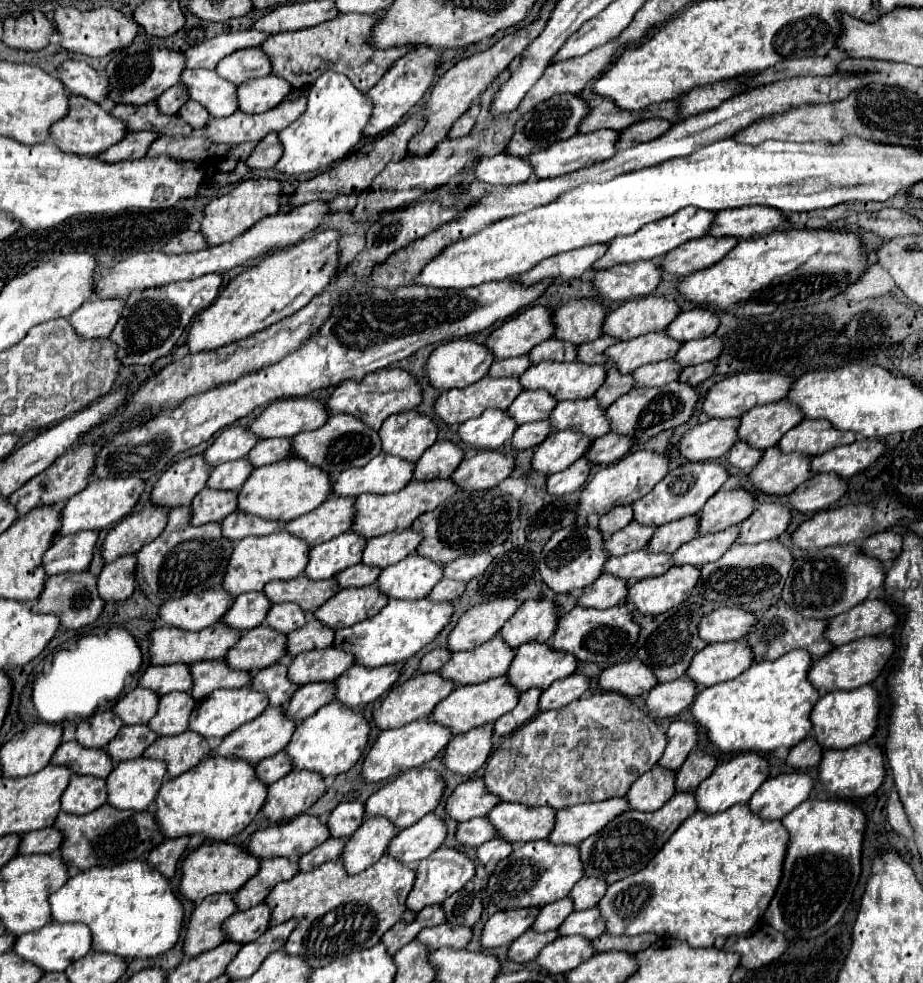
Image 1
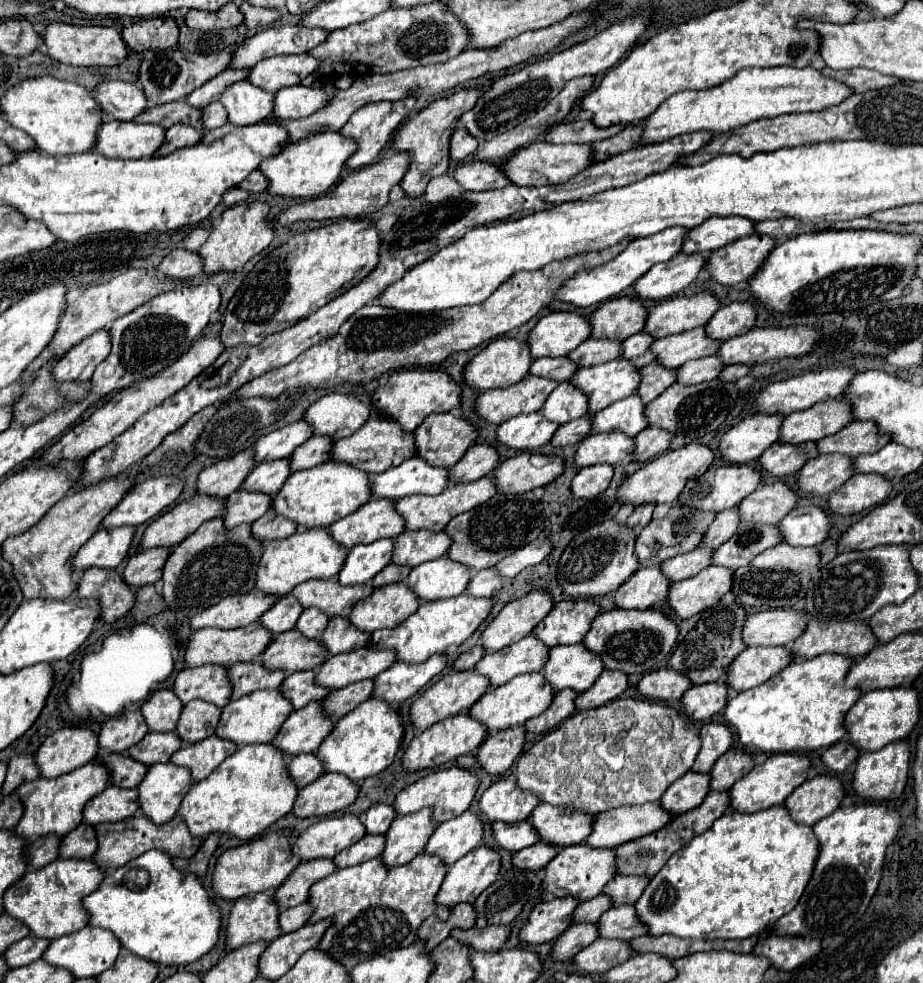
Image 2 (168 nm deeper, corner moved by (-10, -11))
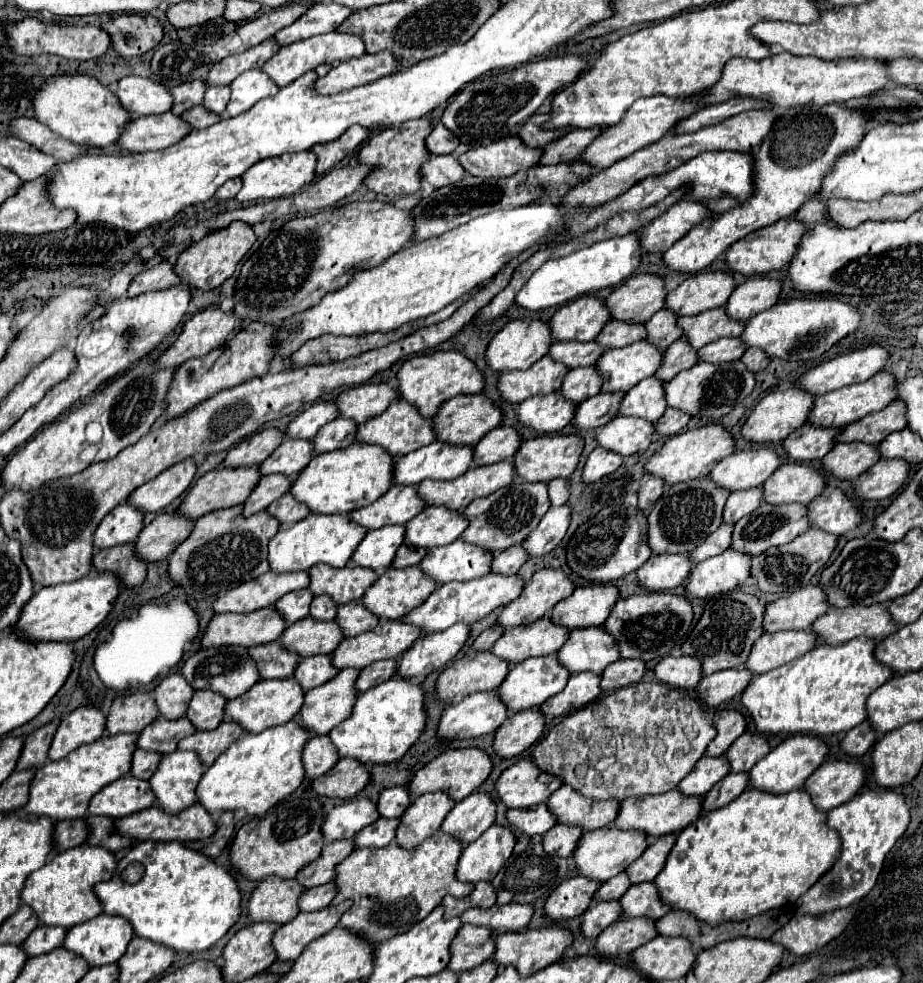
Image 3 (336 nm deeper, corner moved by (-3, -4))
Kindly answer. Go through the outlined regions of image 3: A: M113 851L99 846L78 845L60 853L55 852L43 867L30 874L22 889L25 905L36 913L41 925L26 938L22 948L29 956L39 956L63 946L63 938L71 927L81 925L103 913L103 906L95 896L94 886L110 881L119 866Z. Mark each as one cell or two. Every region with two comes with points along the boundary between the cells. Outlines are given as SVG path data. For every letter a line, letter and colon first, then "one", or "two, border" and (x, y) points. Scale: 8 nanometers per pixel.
A: two, border (41, 924), (58, 925), (69, 929)

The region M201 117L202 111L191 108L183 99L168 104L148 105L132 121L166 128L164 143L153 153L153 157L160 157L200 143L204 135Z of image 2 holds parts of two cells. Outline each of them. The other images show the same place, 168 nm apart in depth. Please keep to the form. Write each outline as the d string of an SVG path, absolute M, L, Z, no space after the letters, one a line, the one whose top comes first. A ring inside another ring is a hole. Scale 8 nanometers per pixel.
M185 99L168 102L168 104L148 105L144 112L136 116L136 124L155 124L162 128L171 128L176 124L192 125L202 129L202 111L191 108Z
M176 124L166 129L164 143L153 153L153 157L167 156L180 148L200 143L204 129L192 128L192 125Z

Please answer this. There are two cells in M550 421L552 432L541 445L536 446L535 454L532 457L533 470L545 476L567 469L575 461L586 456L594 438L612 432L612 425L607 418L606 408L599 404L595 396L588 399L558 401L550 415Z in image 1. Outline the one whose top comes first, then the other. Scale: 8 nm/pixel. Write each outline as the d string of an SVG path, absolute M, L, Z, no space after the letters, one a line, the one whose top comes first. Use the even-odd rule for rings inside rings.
M594 397L558 401L550 415L552 432L579 430L588 437L598 438L612 432L606 408Z
M579 430L551 432L547 439L536 446L532 457L535 472L553 475L586 456L594 438L588 437Z

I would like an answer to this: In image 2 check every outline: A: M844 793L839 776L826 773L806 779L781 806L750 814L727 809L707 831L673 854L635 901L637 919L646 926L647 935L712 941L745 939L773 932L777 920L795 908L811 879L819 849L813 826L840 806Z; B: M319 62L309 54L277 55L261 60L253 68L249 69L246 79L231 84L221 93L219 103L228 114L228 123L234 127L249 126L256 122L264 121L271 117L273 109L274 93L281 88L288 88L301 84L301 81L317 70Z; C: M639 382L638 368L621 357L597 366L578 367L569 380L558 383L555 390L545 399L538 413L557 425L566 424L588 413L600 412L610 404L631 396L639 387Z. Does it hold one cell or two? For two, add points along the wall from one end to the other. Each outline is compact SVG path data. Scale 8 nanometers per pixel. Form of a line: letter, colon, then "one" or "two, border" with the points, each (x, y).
A: two, border (781, 805), (795, 821), (812, 827)
B: two, border (246, 79), (254, 85), (273, 93)
C: two, border (566, 382), (568, 381), (574, 385), (586, 398), (588, 412)

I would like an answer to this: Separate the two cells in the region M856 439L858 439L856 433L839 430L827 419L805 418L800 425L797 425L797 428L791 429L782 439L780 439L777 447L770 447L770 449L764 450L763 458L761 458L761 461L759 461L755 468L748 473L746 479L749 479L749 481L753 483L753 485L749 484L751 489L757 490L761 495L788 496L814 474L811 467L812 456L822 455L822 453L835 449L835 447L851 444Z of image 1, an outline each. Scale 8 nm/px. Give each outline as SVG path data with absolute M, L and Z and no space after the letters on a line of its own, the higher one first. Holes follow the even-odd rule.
M806 419L784 435L778 442L783 453L807 453L822 455L826 451L842 445L851 444L858 439L851 431L842 431L827 419Z
M770 447L746 479L761 495L788 496L814 474L811 459L807 453L783 453L778 447Z

